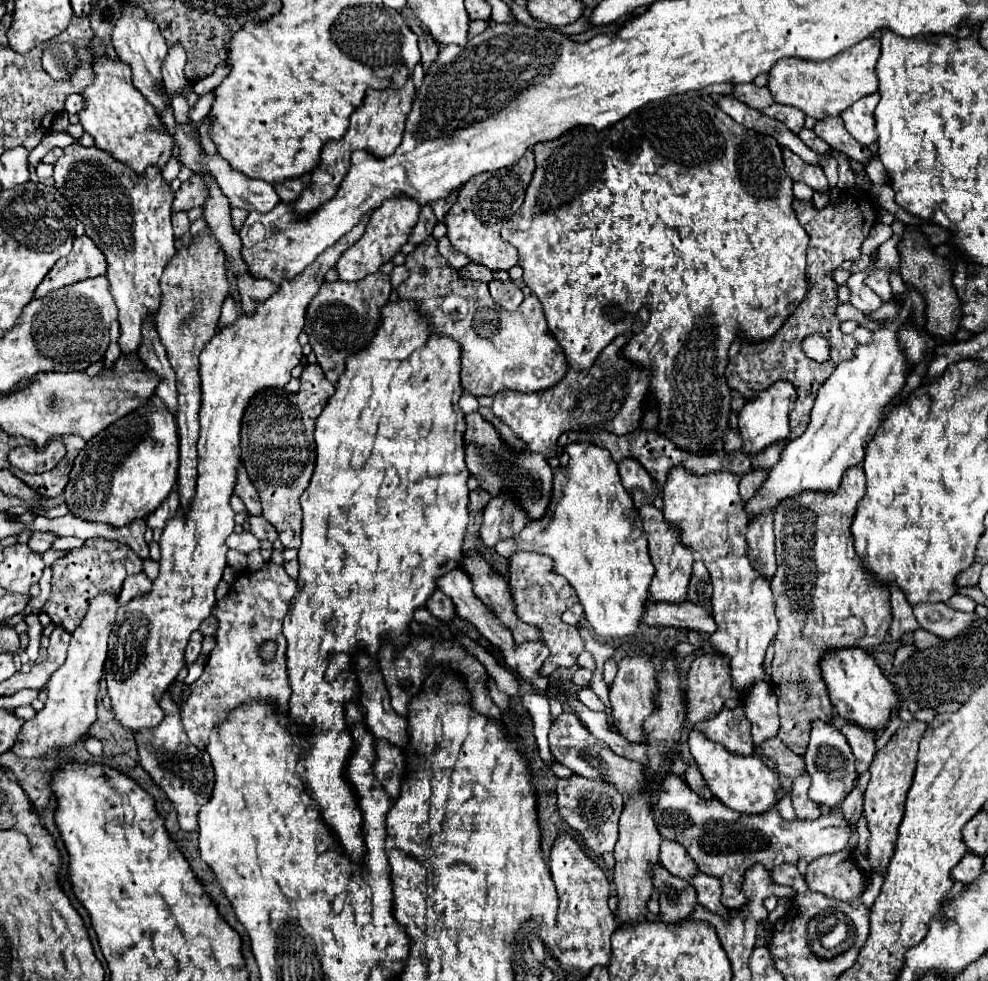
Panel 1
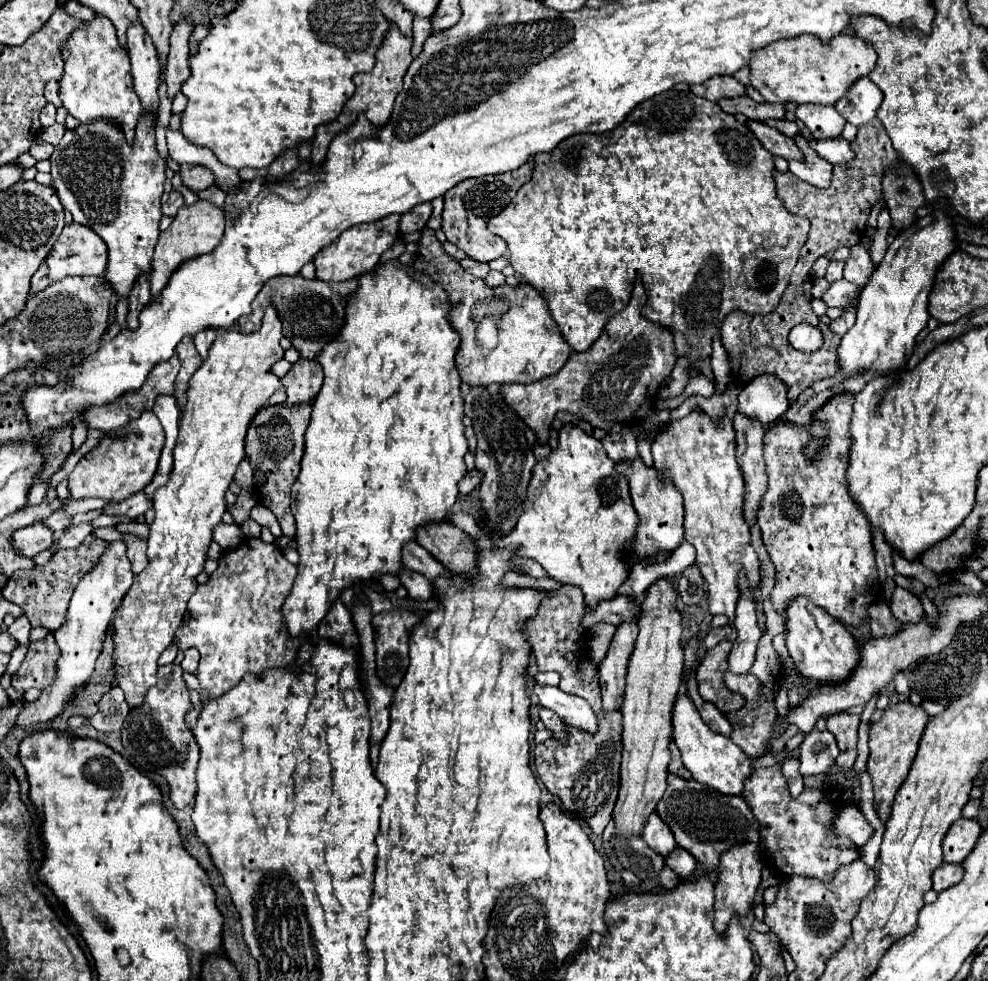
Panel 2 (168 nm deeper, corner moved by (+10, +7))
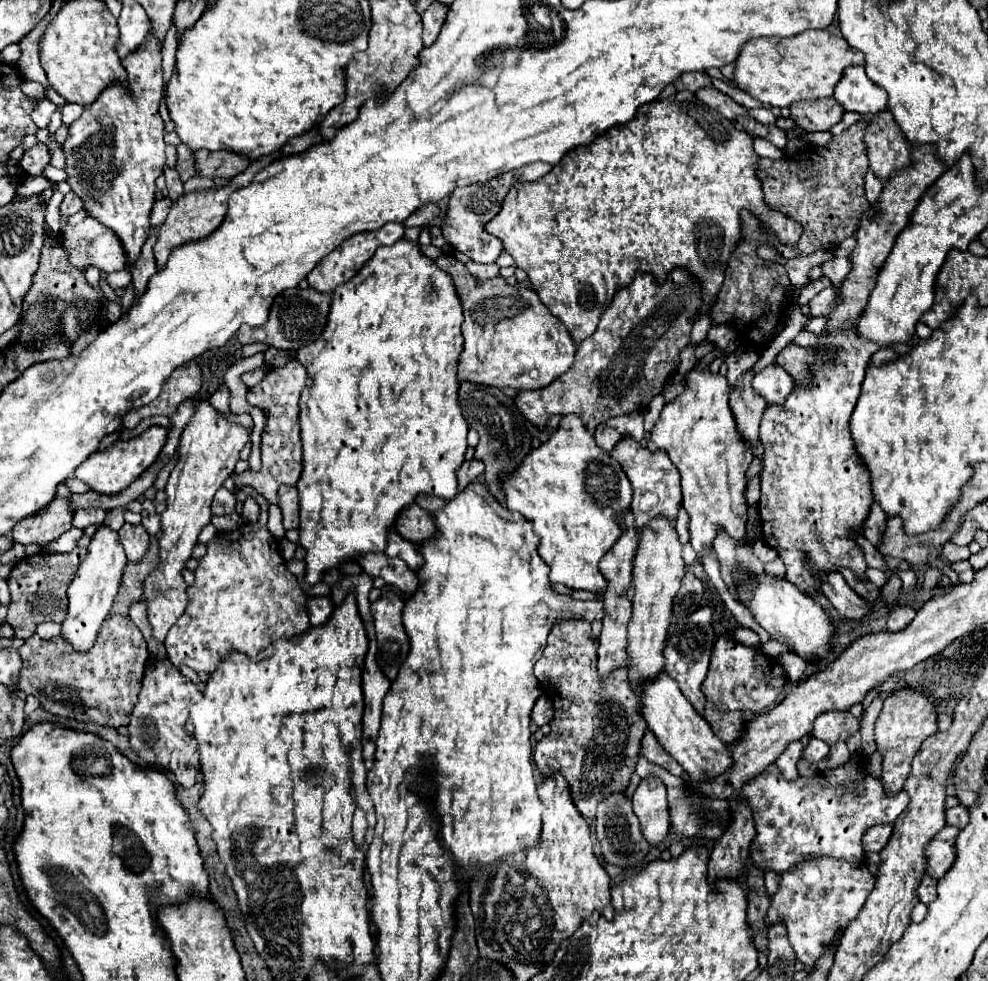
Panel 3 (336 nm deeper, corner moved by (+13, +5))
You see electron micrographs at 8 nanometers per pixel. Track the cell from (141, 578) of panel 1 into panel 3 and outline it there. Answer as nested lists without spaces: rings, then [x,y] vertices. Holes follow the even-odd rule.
[[[123,524],[123,528],[119,530],[119,538],[121,544],[125,546],[125,554],[129,558],[129,562],[141,562],[149,550],[151,544],[151,536],[145,532],[145,528],[141,524]]]

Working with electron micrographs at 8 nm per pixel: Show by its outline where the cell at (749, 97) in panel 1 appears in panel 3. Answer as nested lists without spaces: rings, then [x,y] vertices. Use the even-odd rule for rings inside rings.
[[[705,72],[701,74],[683,74],[679,80],[677,80],[677,90],[689,90],[689,92],[697,92],[701,88],[707,88],[711,86],[711,76]]]

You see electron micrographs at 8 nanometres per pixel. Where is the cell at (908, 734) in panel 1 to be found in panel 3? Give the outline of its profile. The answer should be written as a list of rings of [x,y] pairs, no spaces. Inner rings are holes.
[[[897,690],[883,702],[883,710],[875,722],[875,744],[881,752],[881,782],[889,796],[901,792],[905,778],[911,770],[911,760],[917,754],[921,742],[937,732],[937,712],[935,706],[921,694],[911,690]]]

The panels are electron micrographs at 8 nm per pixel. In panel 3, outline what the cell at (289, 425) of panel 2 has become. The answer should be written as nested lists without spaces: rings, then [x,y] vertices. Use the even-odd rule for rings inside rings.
[[[281,486],[279,494],[279,508],[283,512],[283,526],[285,530],[297,528],[299,526],[299,498],[297,498],[297,488],[293,486]]]

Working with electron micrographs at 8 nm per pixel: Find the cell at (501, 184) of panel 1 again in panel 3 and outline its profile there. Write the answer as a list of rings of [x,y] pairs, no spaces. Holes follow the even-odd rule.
[[[533,162],[529,166],[523,166],[521,170],[511,170],[509,174],[501,174],[497,178],[491,178],[489,182],[481,184],[481,186],[465,186],[465,188],[457,188],[451,198],[449,198],[449,208],[447,208],[447,222],[443,218],[441,230],[445,240],[459,252],[463,252],[469,260],[479,262],[479,264],[491,264],[497,260],[497,256],[503,252],[503,244],[485,232],[485,224],[501,210],[503,198],[507,196],[509,188],[517,182],[533,182],[543,178],[553,166],[545,164],[545,162]]]

